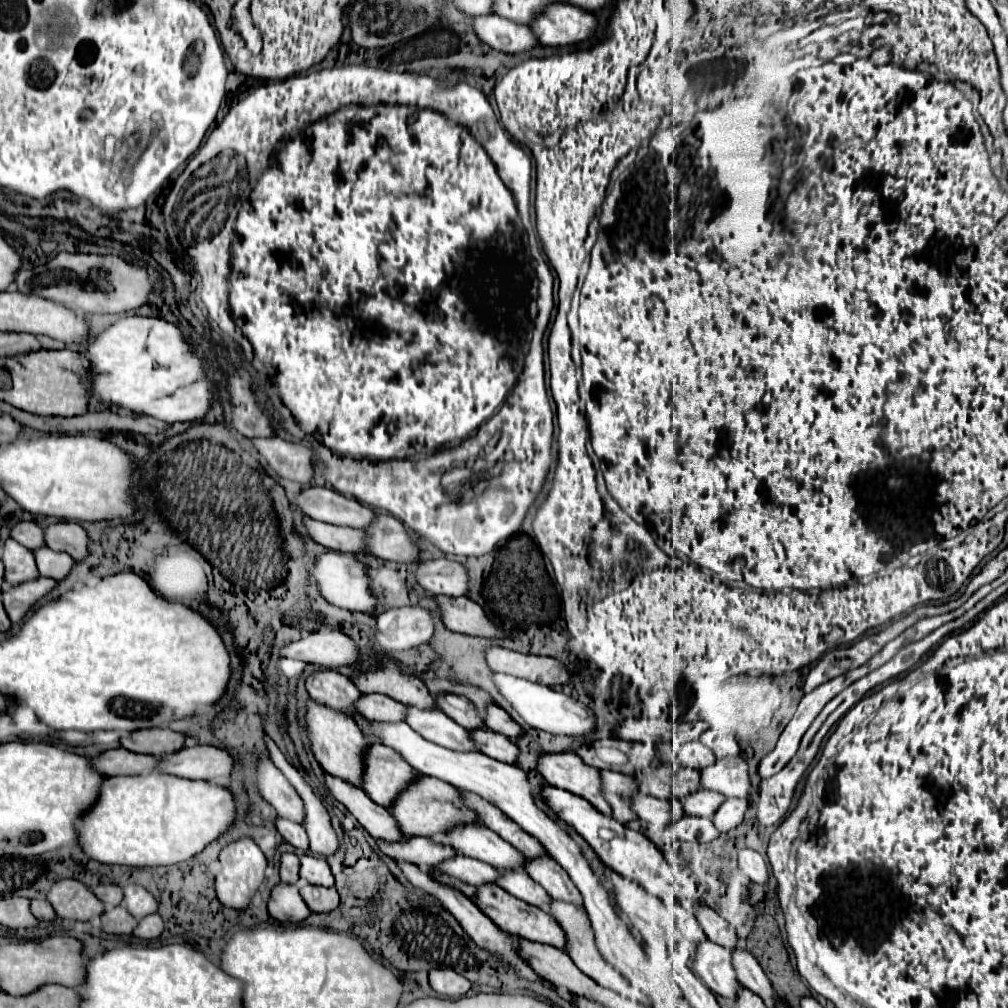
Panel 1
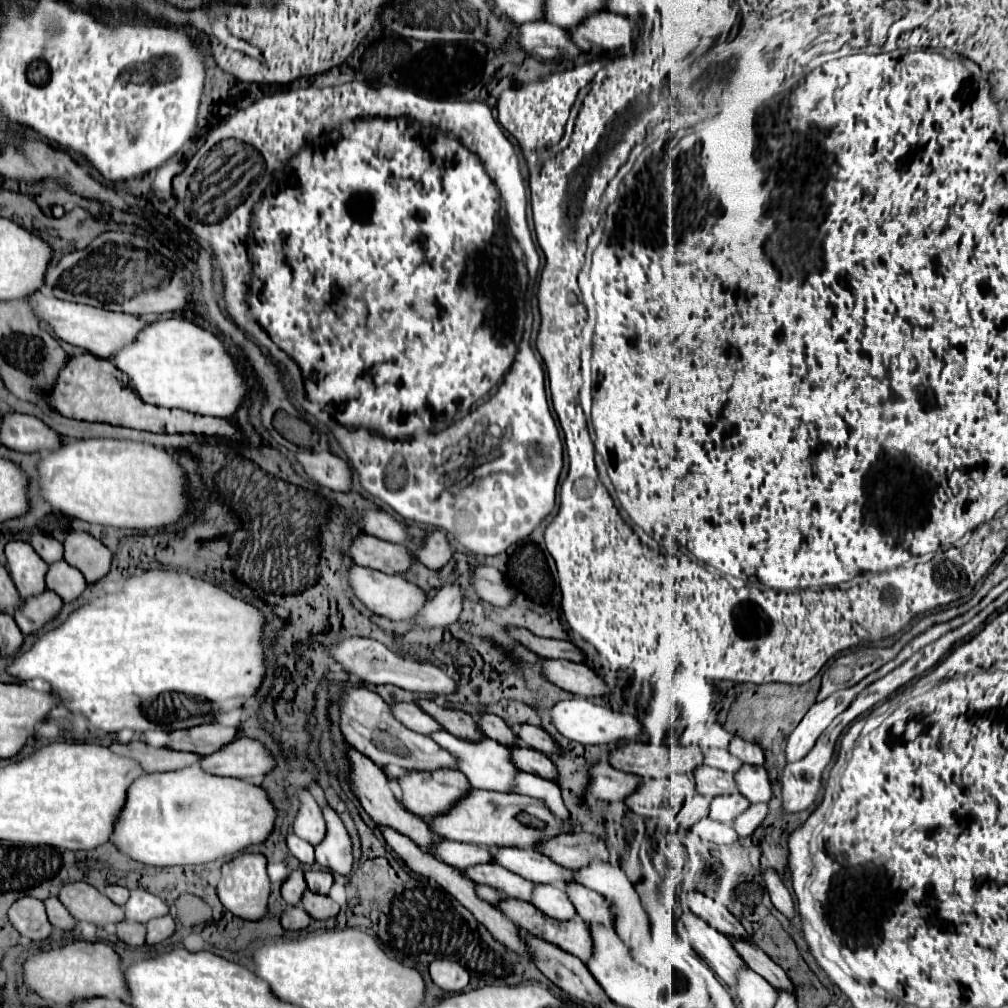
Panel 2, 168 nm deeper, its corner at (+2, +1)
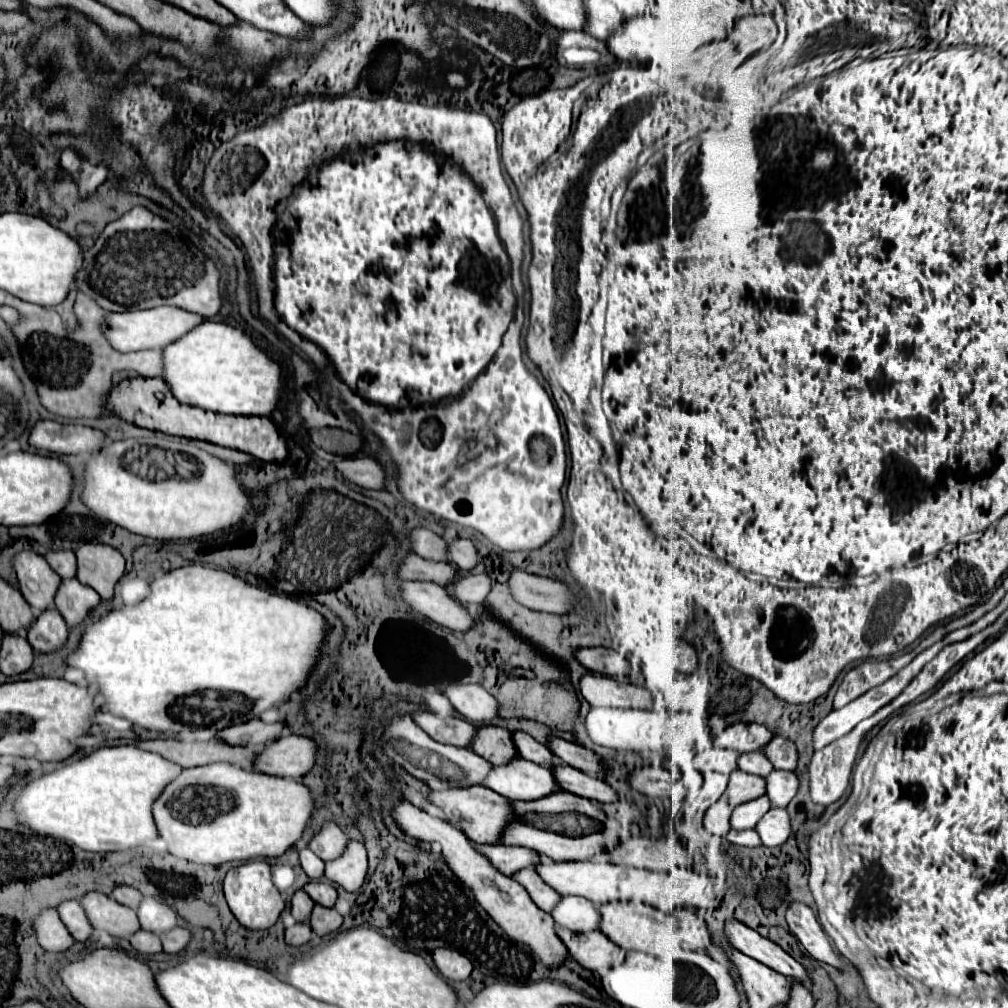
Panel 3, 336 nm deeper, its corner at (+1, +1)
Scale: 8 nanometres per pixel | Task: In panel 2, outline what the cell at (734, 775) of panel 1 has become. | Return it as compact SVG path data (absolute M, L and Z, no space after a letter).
M741 765L741 769L733 773L733 781L737 791L751 803L767 803L771 799L771 781L761 765Z

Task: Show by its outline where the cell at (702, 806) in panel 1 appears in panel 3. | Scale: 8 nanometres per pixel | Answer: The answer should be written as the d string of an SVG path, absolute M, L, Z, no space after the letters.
M766 795L754 799L754 801L742 803L742 805L734 807L730 823L734 829L754 829L758 825L758 821L768 813L770 807L772 807L772 803Z

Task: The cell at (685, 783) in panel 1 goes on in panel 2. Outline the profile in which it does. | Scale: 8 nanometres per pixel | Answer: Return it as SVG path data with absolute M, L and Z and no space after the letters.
M702 765L693 771L693 779L697 793L705 797L713 798L725 793L735 793L735 783L731 775L725 771Z

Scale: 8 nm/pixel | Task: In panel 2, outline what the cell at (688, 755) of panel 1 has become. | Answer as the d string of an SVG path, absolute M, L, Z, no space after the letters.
M705 749L705 763L711 765L711 767L719 767L721 771L735 771L737 765L741 765L741 761L737 757L733 757L731 753L719 749L719 755L713 755L709 751L715 751L715 749Z

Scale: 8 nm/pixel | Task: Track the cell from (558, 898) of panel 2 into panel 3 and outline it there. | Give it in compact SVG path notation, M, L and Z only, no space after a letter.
M562 897L552 913L554 921L574 933L598 929L598 907L584 897Z

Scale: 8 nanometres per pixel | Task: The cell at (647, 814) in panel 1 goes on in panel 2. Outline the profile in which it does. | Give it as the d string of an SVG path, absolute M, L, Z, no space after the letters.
M696 795L691 801L683 806L679 813L680 827L688 829L708 813L708 800Z

